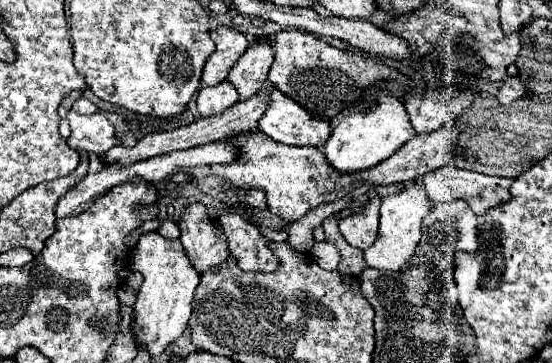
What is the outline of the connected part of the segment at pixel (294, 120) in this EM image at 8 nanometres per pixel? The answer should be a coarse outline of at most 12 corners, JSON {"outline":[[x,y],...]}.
{"outline":[[277,89],[257,123],[285,145],[321,147],[329,121]]}

